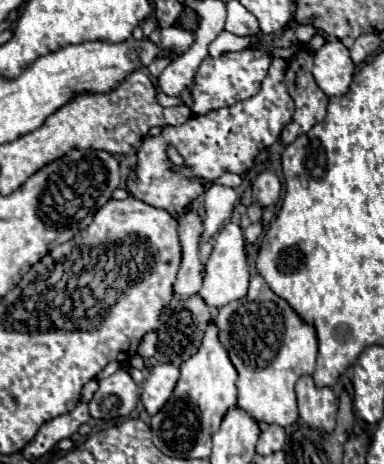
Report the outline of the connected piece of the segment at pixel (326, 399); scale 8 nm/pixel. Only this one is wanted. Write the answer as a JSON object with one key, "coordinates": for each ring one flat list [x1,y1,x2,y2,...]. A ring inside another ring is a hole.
{"coordinates":[[301,377,295,385,299,417,307,427,333,431,337,419,337,397,331,389,317,389,311,377]]}

